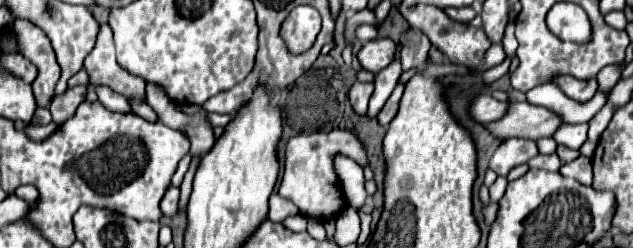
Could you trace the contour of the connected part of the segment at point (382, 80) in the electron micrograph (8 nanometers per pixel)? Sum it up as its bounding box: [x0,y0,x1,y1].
[367,44,401,118]

